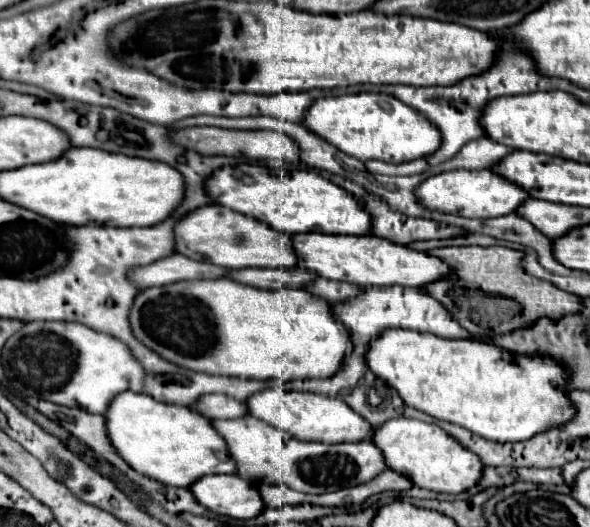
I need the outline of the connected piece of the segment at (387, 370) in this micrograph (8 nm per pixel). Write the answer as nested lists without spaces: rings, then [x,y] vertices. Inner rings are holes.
[[[385,330],[375,338],[365,352],[369,370],[379,376],[385,384],[395,388],[403,402],[415,410],[421,410],[437,420],[451,422],[495,442],[517,442],[527,440],[547,428],[555,428],[573,416],[571,402],[565,392],[567,370],[541,356],[519,356],[515,362],[507,352],[493,344],[477,340],[443,340],[433,334],[421,334],[413,330]]]

